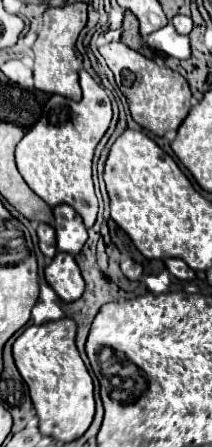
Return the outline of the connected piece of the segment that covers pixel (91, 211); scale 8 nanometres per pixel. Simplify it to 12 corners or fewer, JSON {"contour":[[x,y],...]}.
{"contour":[[86,70],[80,102],[50,96],[16,146],[48,206],[92,228],[92,156],[110,126],[106,90]]}

